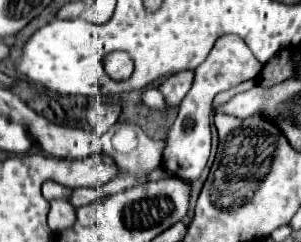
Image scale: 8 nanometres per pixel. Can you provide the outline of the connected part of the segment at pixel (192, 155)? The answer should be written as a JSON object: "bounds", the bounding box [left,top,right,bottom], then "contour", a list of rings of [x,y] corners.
{"bounds":[161,34,261,182],"contour":[[[225,34],[215,42],[207,60],[195,70],[195,84],[193,84],[191,92],[183,98],[179,114],[177,114],[173,126],[169,128],[167,136],[165,136],[161,168],[169,176],[181,178],[181,180],[187,180],[187,182],[193,182],[201,176],[201,172],[203,172],[203,168],[209,160],[209,150],[211,150],[209,116],[211,116],[213,96],[221,90],[233,88],[235,84],[239,84],[243,80],[257,78],[259,72],[261,72],[261,64],[255,60],[251,50],[247,48],[247,44],[239,36]]]}

